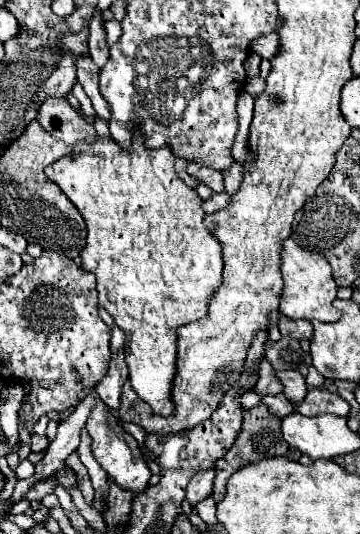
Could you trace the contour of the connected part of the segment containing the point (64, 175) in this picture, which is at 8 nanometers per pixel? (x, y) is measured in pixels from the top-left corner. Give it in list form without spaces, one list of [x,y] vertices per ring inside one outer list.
[[[140,133],[134,135],[132,147],[130,151],[120,149],[120,145],[114,143],[114,139],[102,139],[98,137],[98,141],[94,145],[88,143],[78,143],[74,147],[72,155],[66,155],[62,159],[58,159],[56,163],[46,167],[46,175],[64,191],[64,195],[72,201],[72,205],[80,211],[80,215],[86,221],[86,229],[88,229],[88,241],[86,247],[82,249],[80,257],[82,257],[82,269],[90,271],[96,275],[98,279],[98,295],[100,295],[100,307],[104,307],[114,323],[124,331],[126,341],[124,341],[124,355],[126,355],[126,363],[128,363],[128,381],[132,385],[132,389],[136,391],[136,395],[146,401],[152,407],[152,413],[168,417],[174,411],[174,403],[172,403],[172,379],[176,375],[176,329],[192,323],[200,317],[206,315],[208,311],[208,299],[214,295],[214,291],[220,287],[222,283],[222,251],[220,251],[220,243],[216,243],[216,239],[212,237],[212,233],[204,227],[204,211],[202,211],[202,199],[194,193],[194,189],[190,189],[188,185],[184,185],[184,181],[174,173],[174,155],[168,147],[160,147],[160,149],[146,149],[144,147],[144,137]]]

